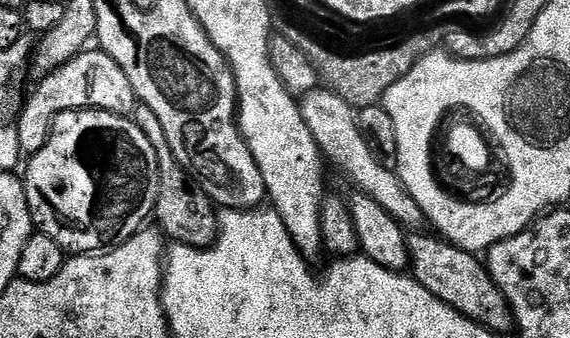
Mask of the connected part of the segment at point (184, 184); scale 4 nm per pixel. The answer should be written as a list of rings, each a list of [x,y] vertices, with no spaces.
[[[137,104],[131,114],[131,119],[147,135],[147,143],[155,151],[157,164],[157,198],[153,204],[152,216],[157,217],[156,228],[170,242],[190,245],[196,249],[207,249],[217,240],[218,206],[205,194],[204,189],[190,177],[187,170],[175,159],[171,151],[171,143],[167,143],[167,131],[163,131],[163,123],[159,123],[155,111],[151,107]]]

